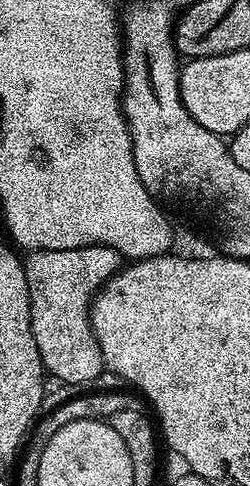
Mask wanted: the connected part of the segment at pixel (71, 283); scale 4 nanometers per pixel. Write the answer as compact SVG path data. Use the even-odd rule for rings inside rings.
M110 246L34 250L24 263L31 304L31 332L48 377L58 378L61 384L89 384L106 369L93 326L89 323L89 308L98 290L122 269L121 253Z

